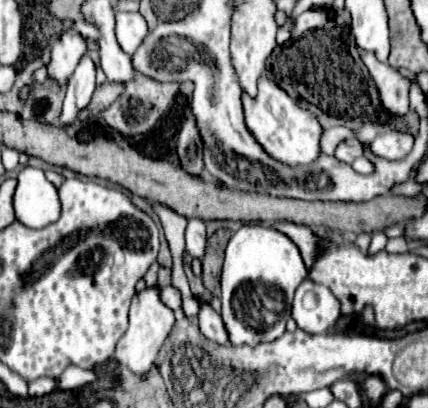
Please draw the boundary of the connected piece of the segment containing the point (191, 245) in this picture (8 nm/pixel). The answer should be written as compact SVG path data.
M190 219L186 227L186 251L202 259L204 257L204 247L206 247L206 223L202 219Z

